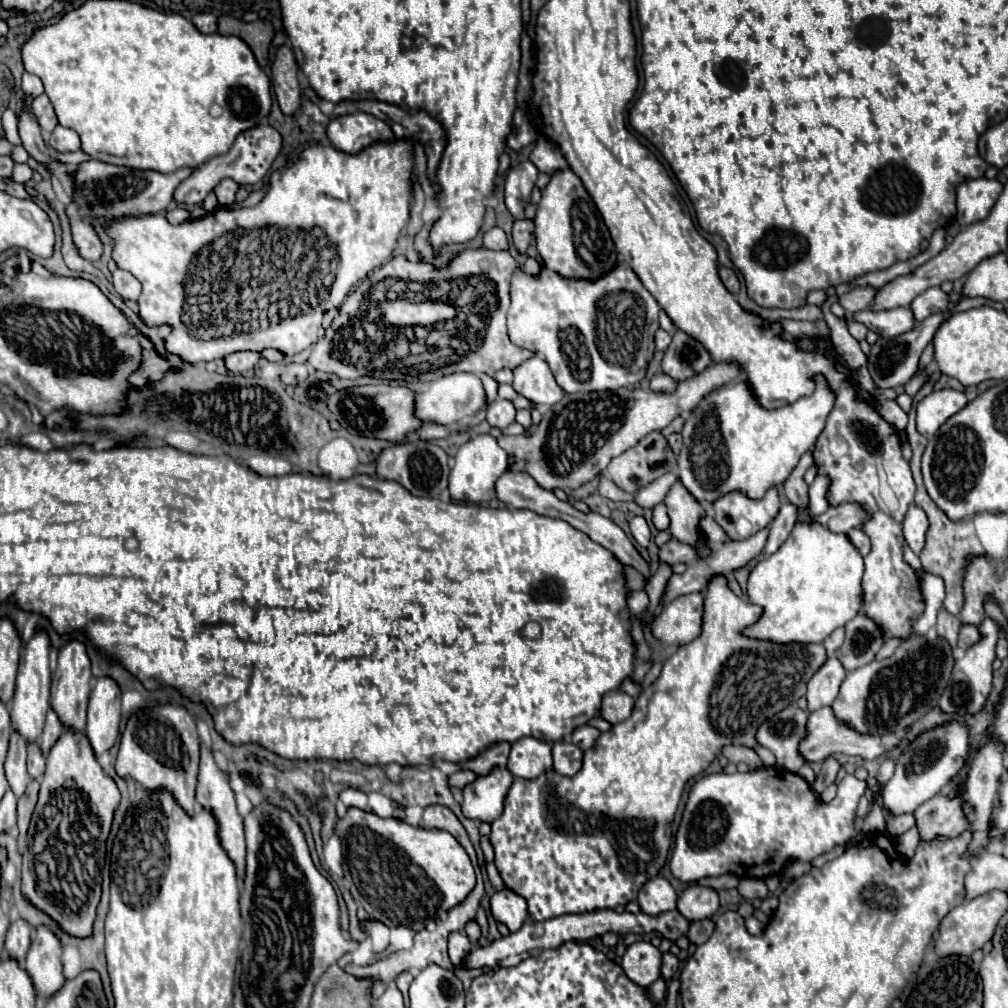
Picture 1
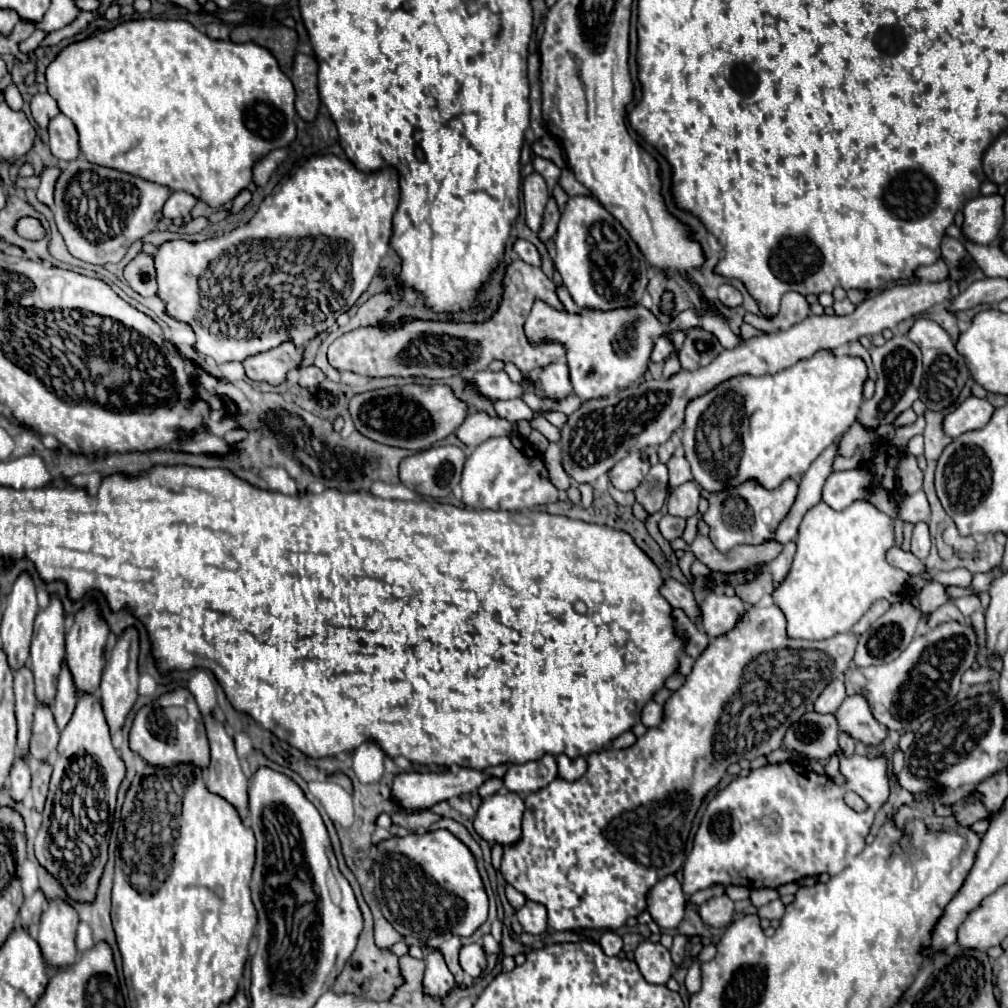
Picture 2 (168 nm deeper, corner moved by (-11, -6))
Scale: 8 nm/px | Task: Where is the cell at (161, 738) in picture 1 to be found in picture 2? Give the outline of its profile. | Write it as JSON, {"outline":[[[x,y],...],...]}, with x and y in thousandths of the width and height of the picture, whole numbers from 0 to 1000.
{"outline":[[[177,681],[171,687],[161,688],[159,692],[141,700],[135,706],[129,724],[129,742],[151,760],[173,760],[177,756],[190,756],[204,762],[208,756],[208,744],[200,708],[192,690],[183,681]]]}

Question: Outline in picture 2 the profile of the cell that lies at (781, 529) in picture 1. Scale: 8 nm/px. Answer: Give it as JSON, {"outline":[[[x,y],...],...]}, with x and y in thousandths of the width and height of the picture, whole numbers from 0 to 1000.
{"outline":[[[782,538],[782,540],[778,542],[776,550],[764,560],[764,569],[766,569],[766,575],[768,575],[768,583],[774,581],[774,577],[778,577],[784,562],[786,562],[788,548],[790,548],[790,540],[788,540],[788,538]]]}

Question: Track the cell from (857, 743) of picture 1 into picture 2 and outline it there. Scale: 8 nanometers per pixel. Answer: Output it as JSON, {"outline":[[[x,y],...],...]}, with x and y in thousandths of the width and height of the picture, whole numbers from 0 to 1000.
{"outline":[[[855,688],[849,690],[841,690],[835,700],[829,706],[833,724],[841,726],[845,732],[869,740],[879,732],[879,722],[873,720],[873,716],[869,716],[869,712],[865,712],[861,694]]]}

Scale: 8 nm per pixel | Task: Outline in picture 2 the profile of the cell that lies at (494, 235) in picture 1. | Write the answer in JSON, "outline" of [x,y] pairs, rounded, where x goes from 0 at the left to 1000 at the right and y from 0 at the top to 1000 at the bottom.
{"outline":[[[512,238],[510,250],[512,250],[520,260],[524,260],[524,262],[528,262],[528,264],[536,264],[536,262],[538,262],[536,250],[534,250],[532,244],[530,244],[528,240],[524,240],[524,238]]]}

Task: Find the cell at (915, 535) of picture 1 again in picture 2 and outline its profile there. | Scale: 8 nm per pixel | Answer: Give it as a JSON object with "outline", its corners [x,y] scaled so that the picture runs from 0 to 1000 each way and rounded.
{"outline":[[[911,518],[907,528],[905,528],[903,548],[909,550],[909,554],[913,554],[913,556],[919,556],[919,552],[923,548],[923,528],[921,528],[921,522],[917,518]]]}

